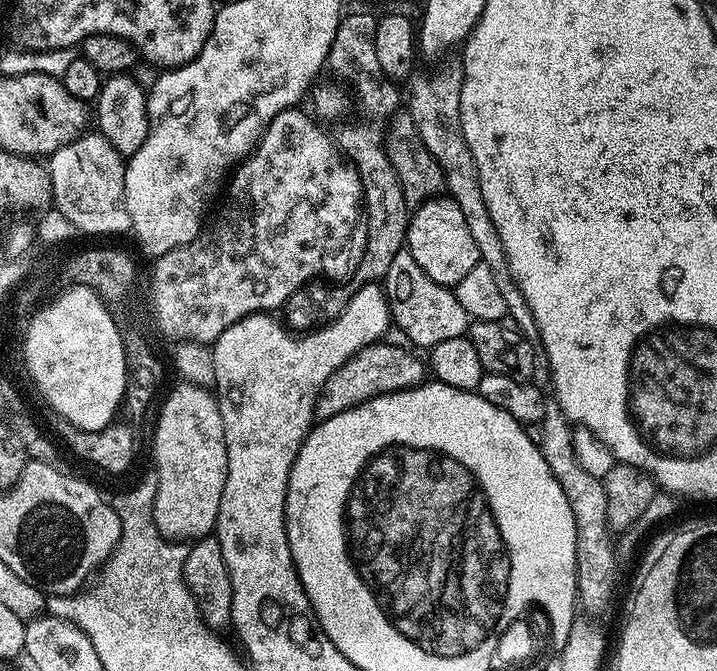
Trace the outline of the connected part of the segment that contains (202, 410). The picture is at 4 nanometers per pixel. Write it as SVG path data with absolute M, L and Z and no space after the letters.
M177 383L177 388L169 394L164 400L164 405L160 408L160 417L156 420L156 437L152 440L152 456L156 459L156 497L152 503L152 517L156 523L156 528L160 531L161 536L169 542L195 542L203 540L205 536L213 535L218 518L218 510L222 502L222 490L226 486L228 477L228 447L224 441L224 427L222 426L222 414L220 406L216 403L215 395L209 389L200 388L196 384Z

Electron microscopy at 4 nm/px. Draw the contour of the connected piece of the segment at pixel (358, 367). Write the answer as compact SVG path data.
M386 342L367 344L365 348L355 352L345 364L335 368L320 387L316 396L315 419L322 421L334 418L334 414L342 414L366 402L371 396L398 392L401 388L415 388L425 379L426 364L410 353L408 348L390 346Z

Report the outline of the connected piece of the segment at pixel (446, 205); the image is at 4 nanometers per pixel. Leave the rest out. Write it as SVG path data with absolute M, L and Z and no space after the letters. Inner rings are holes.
M447 195L433 196L424 204L415 205L408 222L408 243L406 251L434 278L434 282L445 286L455 286L466 278L470 270L480 263L478 246L474 246L474 238L466 226L466 218L462 218L462 210Z

